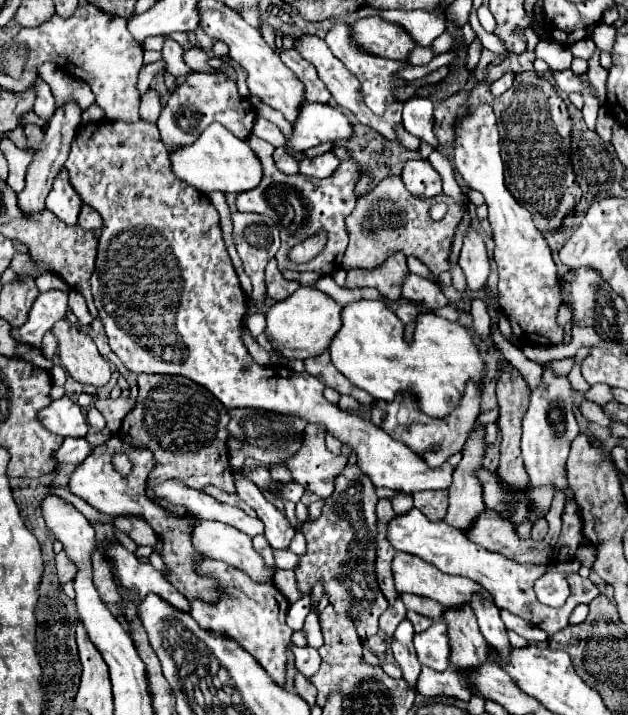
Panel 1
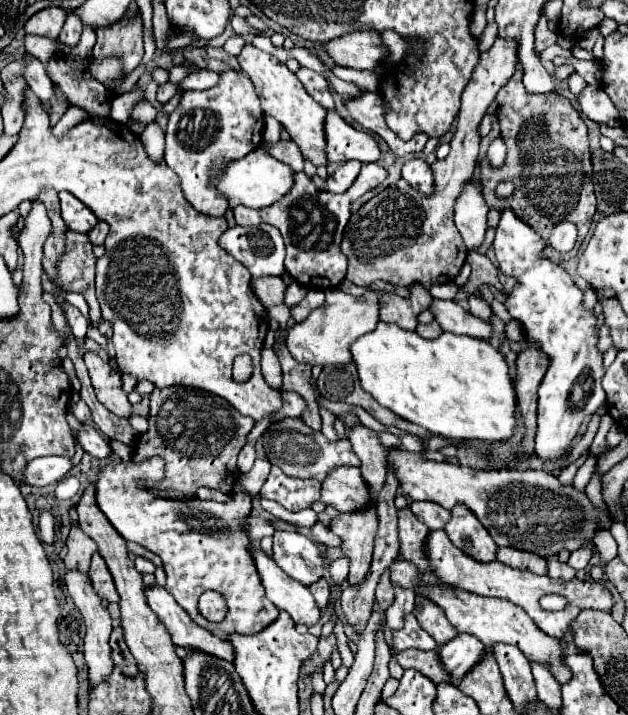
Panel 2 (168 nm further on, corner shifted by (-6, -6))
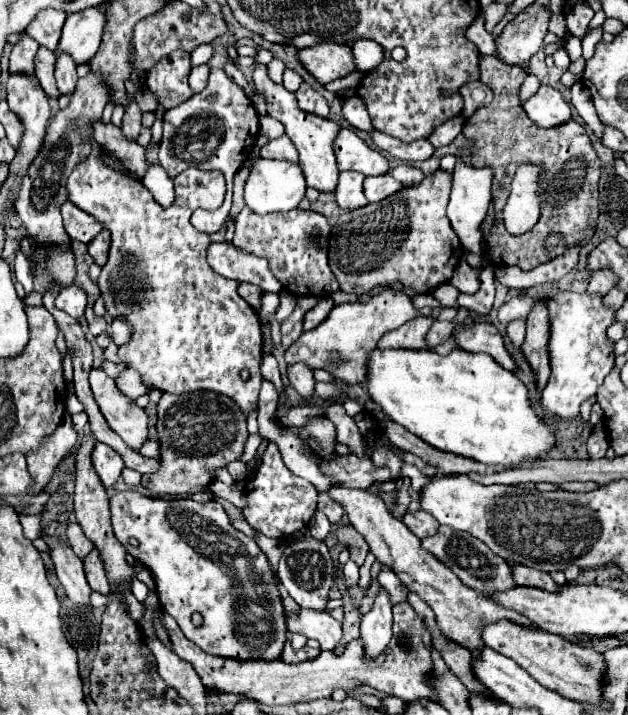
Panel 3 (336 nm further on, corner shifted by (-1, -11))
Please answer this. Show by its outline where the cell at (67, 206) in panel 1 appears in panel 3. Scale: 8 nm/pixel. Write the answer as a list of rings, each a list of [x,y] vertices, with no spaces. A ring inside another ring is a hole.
[[[65,202],[61,206],[61,216],[63,216],[67,234],[73,240],[79,240],[83,244],[87,244],[87,240],[93,240],[93,236],[97,236],[103,228],[93,216],[87,216],[87,212],[83,212],[81,208],[77,208],[71,202]]]

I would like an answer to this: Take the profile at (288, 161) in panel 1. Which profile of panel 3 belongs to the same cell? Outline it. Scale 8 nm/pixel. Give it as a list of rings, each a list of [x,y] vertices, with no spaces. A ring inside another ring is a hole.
[[[281,136],[277,140],[269,140],[265,146],[261,146],[261,156],[263,158],[273,158],[273,160],[287,160],[287,162],[297,162],[299,154],[293,146],[293,142],[289,140],[289,136]]]

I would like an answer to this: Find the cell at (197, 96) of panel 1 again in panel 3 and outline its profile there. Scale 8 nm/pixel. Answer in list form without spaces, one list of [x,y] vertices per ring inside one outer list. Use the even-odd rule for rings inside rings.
[[[211,70],[209,84],[203,92],[193,94],[183,104],[171,108],[163,118],[163,138],[159,148],[159,164],[171,178],[187,168],[221,170],[227,180],[227,194],[223,206],[217,210],[195,210],[191,224],[207,234],[217,232],[231,208],[231,190],[235,172],[247,162],[259,134],[259,116],[251,98],[235,84],[223,70]]]

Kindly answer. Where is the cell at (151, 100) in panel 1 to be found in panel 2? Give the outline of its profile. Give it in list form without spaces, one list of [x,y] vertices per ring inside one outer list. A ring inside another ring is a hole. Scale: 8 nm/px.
[[[150,123],[144,133],[140,135],[142,145],[146,147],[146,153],[150,155],[150,159],[154,161],[162,161],[164,159],[164,133],[156,123]]]

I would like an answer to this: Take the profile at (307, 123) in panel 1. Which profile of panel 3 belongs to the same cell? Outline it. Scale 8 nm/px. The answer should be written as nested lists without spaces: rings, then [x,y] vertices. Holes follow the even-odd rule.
[[[349,128],[339,130],[333,148],[335,148],[339,170],[355,170],[365,176],[379,176],[389,170],[387,158],[381,152],[369,148],[363,142],[363,138],[359,138]]]

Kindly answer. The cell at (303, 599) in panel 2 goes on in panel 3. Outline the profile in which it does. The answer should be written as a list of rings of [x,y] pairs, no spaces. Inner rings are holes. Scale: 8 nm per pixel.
[[[301,608],[299,612],[287,612],[285,622],[289,632],[319,640],[321,650],[333,650],[341,640],[341,622],[333,620],[329,612]]]

